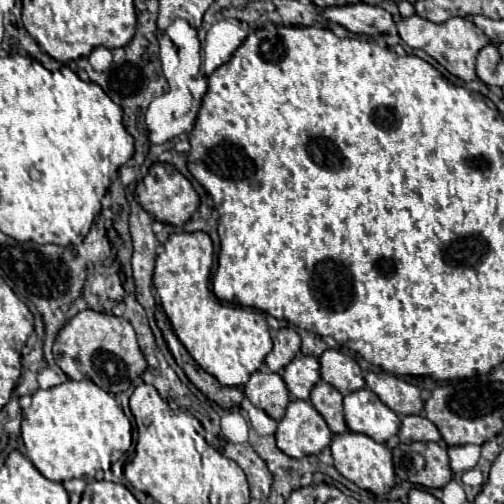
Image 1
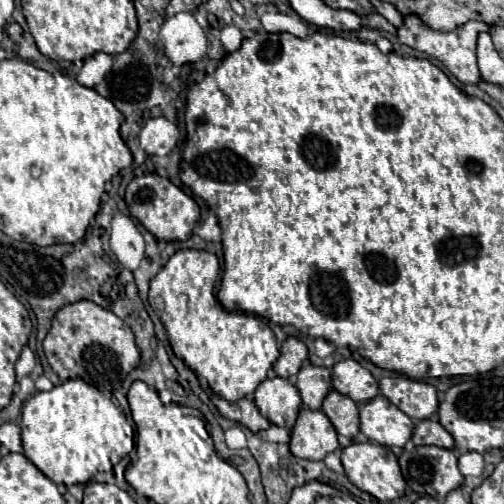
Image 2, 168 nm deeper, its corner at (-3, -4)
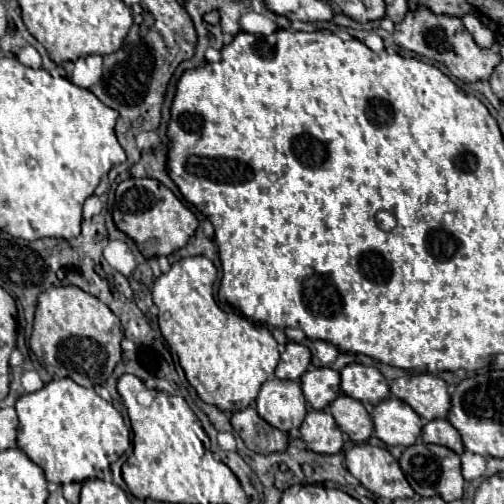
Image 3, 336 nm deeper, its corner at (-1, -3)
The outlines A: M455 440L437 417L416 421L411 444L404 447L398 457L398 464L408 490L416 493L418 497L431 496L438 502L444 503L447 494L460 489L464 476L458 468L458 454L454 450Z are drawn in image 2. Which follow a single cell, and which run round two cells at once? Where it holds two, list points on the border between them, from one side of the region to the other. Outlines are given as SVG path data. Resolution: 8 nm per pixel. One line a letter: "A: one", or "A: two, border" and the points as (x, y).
A: two, border (411, 444), (432, 444), (453, 450)

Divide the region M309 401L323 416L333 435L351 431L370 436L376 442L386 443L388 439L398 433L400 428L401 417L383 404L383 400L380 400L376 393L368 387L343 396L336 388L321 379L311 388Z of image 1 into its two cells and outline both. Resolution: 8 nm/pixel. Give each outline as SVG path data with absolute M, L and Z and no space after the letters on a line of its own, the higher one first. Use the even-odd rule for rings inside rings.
M321 379L311 388L309 401L323 416L333 435L348 431L344 419L343 394L336 388Z
M368 387L343 396L343 411L348 431L365 434L376 442L386 443L400 428L401 417Z

